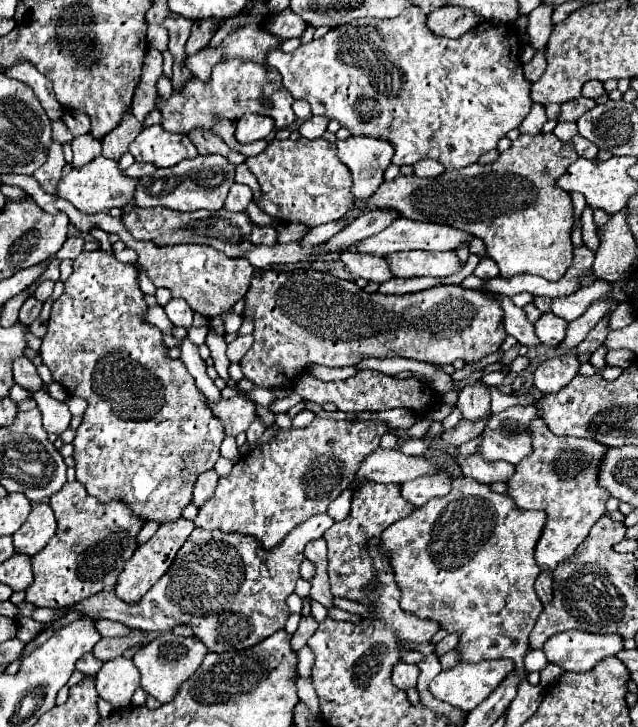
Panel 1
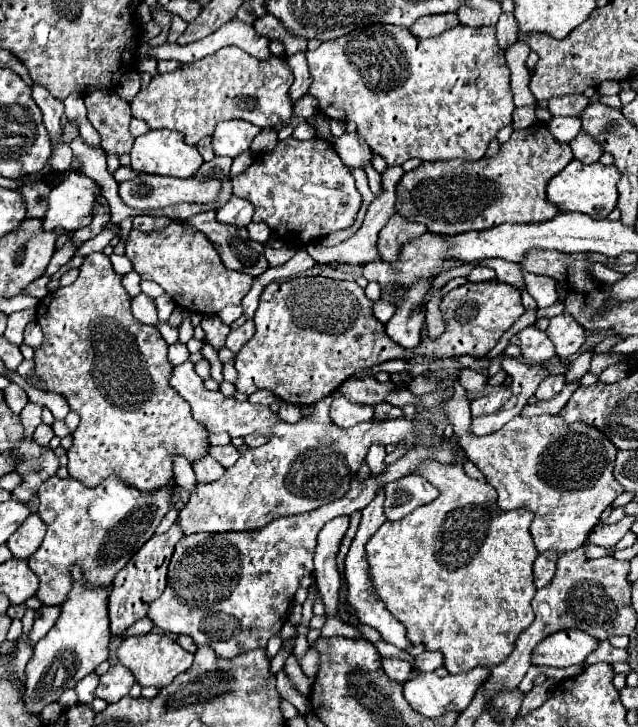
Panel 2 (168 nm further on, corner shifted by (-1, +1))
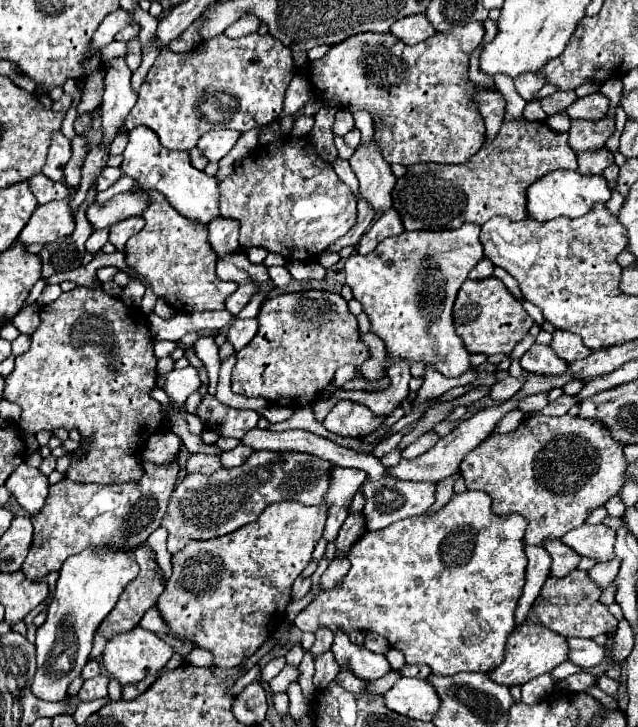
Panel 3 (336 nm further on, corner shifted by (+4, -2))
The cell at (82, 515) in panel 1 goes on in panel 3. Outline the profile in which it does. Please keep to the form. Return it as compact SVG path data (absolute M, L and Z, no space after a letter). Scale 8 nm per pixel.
M144 461L144 467L146 475L138 483L80 485L70 479L62 479L60 483L50 485L44 507L32 517L34 541L26 561L22 563L24 575L32 581L42 579L52 571L60 571L60 563L64 563L70 553L80 553L84 549L108 547L132 551L140 547L146 537L160 527L178 477L178 463L154 465Z

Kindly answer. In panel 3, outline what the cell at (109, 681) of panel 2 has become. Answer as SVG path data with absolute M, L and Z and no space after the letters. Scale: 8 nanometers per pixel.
M102 673L94 679L84 681L80 693L78 693L78 701L96 701L96 699L106 699L108 697L108 681L110 675Z

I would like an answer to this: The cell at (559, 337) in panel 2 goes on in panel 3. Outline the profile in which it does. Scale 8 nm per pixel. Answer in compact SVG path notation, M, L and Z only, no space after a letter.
M554 329L552 333L552 343L550 347L554 349L554 353L564 359L564 361L576 361L576 359L584 359L586 355L590 355L592 351L582 343L580 335L574 335L570 331L564 329Z

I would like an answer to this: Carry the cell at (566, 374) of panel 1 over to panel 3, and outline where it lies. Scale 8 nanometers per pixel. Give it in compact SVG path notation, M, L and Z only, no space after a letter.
M538 393L538 395L530 395L530 397L522 399L518 409L520 411L542 411L546 405L548 405L548 395L546 393Z

